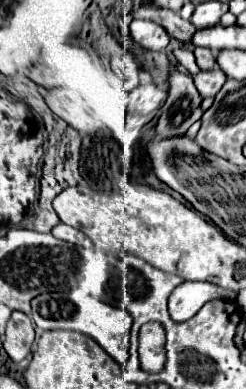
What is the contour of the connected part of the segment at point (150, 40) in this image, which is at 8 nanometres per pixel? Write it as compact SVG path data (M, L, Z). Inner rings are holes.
M142 19L132 21L132 39L134 43L148 51L164 51L166 45L170 43L170 37L164 27Z

